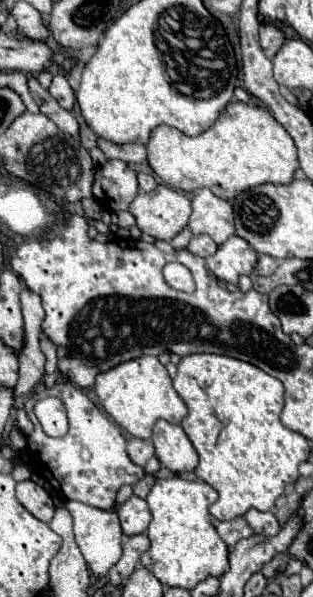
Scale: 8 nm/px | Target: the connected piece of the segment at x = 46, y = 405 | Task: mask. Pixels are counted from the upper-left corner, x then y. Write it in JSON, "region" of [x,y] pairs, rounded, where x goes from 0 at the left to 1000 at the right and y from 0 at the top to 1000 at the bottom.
{"region":[[[150,667],[121,672],[109,692],[160,732],[198,732],[217,722],[217,698],[204,675],[185,667]]]}

